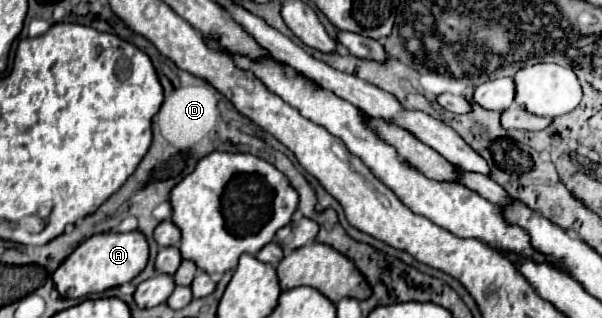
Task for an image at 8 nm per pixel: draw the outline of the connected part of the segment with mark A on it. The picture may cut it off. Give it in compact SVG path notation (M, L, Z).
M134 230L126 234L96 234L82 242L52 274L54 288L58 290L60 298L82 298L86 294L104 292L116 288L124 282L130 282L138 276L148 262L148 242L146 238Z

